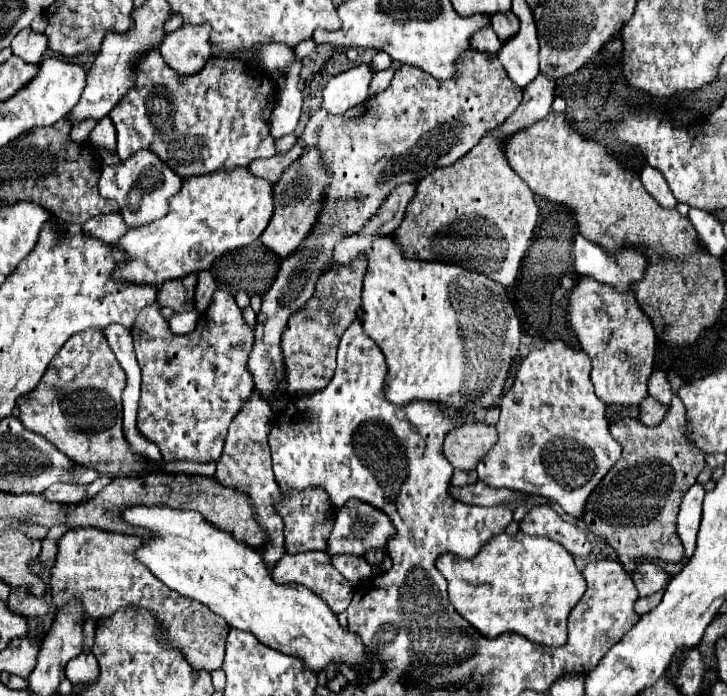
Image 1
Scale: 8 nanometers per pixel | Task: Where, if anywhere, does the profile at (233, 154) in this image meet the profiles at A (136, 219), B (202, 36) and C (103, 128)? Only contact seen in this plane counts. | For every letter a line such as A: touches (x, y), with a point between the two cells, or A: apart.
A: touches (159, 157)
B: touches (176, 71)
C: touches (116, 132)

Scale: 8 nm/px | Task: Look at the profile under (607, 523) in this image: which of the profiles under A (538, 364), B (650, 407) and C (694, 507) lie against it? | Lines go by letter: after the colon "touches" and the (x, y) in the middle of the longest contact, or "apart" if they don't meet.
A: touches (608, 469)
B: touches (658, 423)
C: touches (677, 519)

